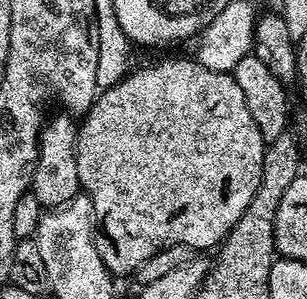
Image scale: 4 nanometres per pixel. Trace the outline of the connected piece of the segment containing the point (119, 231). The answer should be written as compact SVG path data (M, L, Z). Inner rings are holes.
M191 56L173 58L169 62L159 62L156 66L145 66L141 70L132 69L119 83L104 89L96 97L90 110L82 115L81 125L75 136L77 176L82 193L89 195L93 204L95 243L97 256L101 256L101 264L105 264L112 276L131 276L141 268L141 264L145 264L145 260L149 260L149 256L170 246L189 246L195 252L207 252L203 250L209 249L210 246L218 247L237 224L237 220L241 220L241 212L249 208L249 200L253 200L261 184L264 149L263 137L257 124L253 124L253 116L249 116L249 108L245 108L245 96L237 85L234 73L210 70Z

